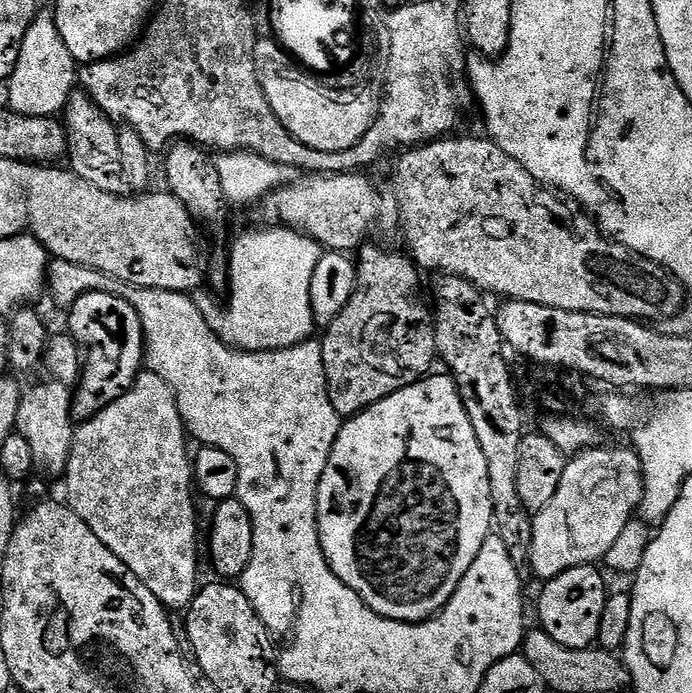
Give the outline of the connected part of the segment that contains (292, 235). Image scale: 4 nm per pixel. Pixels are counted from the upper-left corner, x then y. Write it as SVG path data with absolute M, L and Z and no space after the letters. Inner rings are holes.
M260 226L257 232L248 232L232 244L232 256L228 260L228 305L223 308L211 291L200 290L194 299L202 318L220 341L239 352L269 352L298 346L313 339L318 325L310 306L310 282L314 282L314 266L322 255L321 245L308 236L283 226Z

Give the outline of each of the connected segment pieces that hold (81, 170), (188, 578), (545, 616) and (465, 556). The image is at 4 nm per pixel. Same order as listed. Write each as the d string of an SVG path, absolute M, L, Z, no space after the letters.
M76 90L68 97L68 105L64 107L62 113L62 123L65 132L68 133L66 160L71 171L86 178L90 186L98 186L98 190L123 193L125 186L122 154L118 154L120 133L113 120L89 98L87 92Z
M141 371L129 392L122 394L122 398L110 402L110 406L103 408L94 418L83 421L73 431L68 470L62 477L64 488L68 491L68 497L66 497L68 507L74 510L74 514L78 514L78 518L82 518L82 522L86 522L86 526L90 526L90 530L94 530L94 534L98 534L98 538L102 538L104 545L132 571L134 578L138 578L138 582L142 582L142 586L146 586L146 590L150 590L150 594L154 594L154 598L158 598L158 602L168 610L187 609L198 591L198 583L196 584L196 504L192 501L194 481L190 448L188 452L190 440L186 435L184 419L180 416L176 397L177 393L173 385L165 377L158 375L157 372Z
M583 564L566 570L547 581L540 592L539 627L554 642L567 648L590 648L598 641L598 626L602 626L602 614L608 605L610 589L604 585L599 567Z
M429 374L341 423L316 491L320 545L330 570L370 610L414 624L441 612L493 531L490 474L451 375Z

